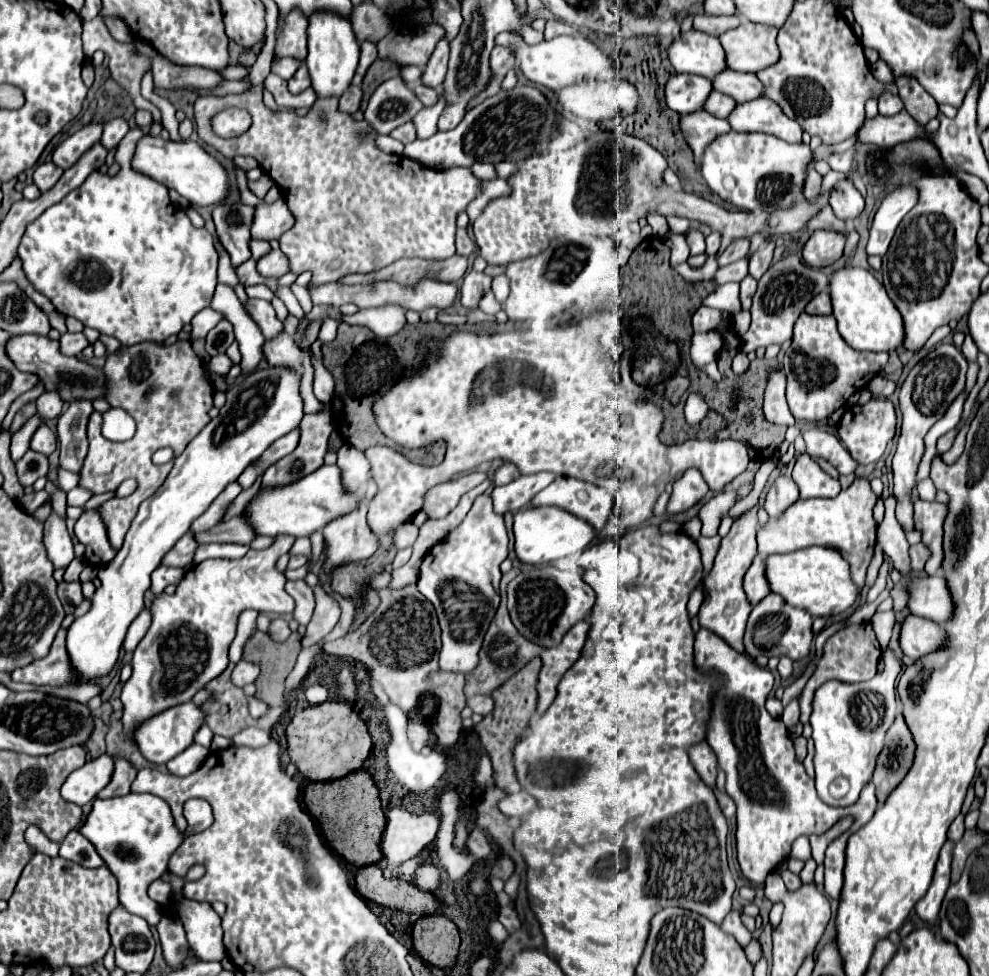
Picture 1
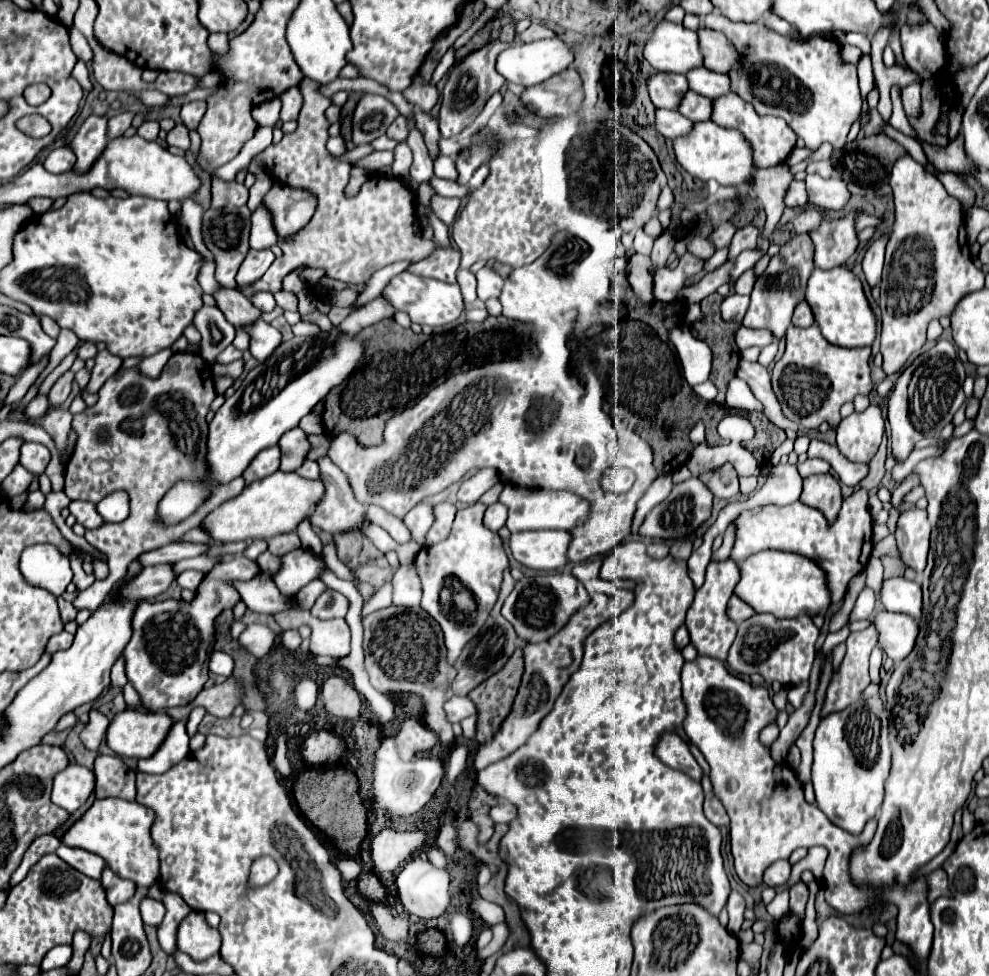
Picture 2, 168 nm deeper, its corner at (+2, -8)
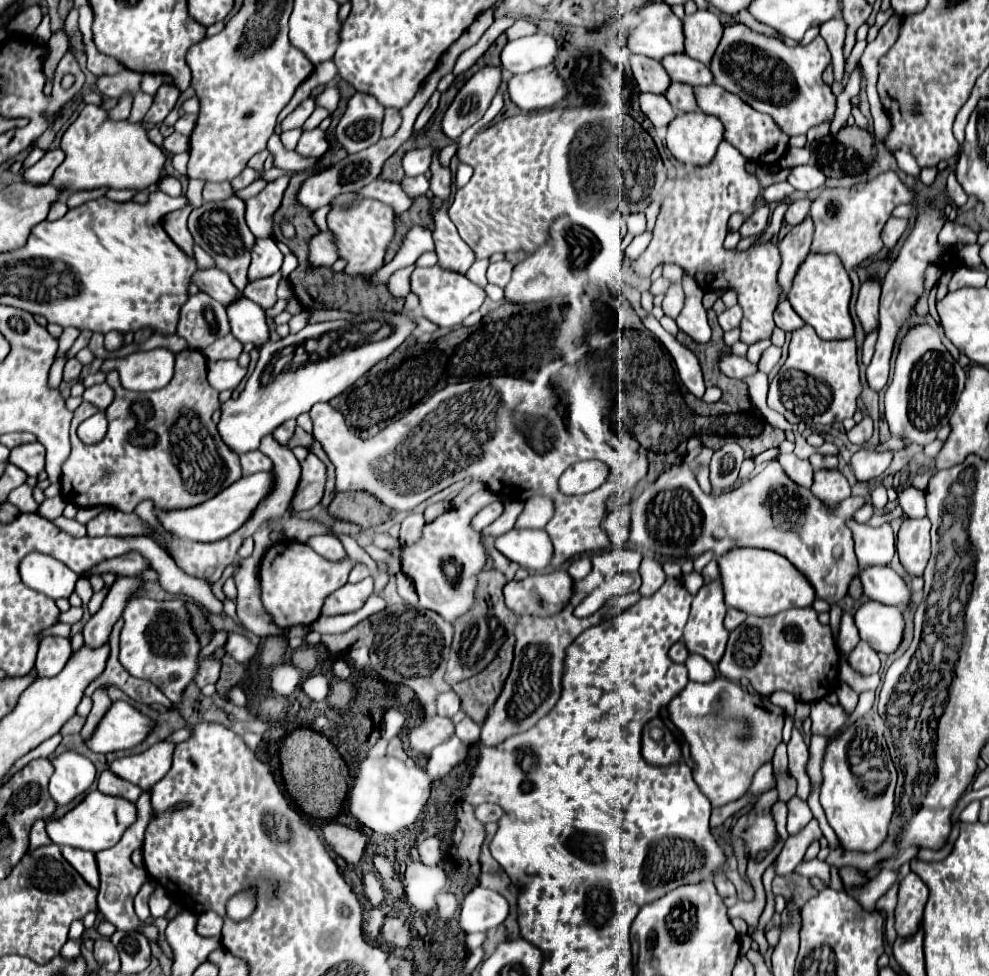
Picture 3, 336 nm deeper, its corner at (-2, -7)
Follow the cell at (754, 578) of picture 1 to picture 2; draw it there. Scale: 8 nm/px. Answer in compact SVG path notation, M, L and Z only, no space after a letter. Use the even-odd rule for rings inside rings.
M731 596L729 604L727 604L727 616L735 622L735 624L741 624L743 620L751 618L755 614L755 610L747 604L743 604L743 600L739 600L737 596Z

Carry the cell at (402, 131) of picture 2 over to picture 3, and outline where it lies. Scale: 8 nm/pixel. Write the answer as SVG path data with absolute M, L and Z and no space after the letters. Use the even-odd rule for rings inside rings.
M385 109L385 121L383 121L383 137L391 137L401 125L401 115L397 109Z

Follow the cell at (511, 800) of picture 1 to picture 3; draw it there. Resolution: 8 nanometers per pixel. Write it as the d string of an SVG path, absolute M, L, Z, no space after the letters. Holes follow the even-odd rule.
M479 805L479 807L475 807L475 817L483 823L497 821L501 815L503 815L503 809L499 805Z

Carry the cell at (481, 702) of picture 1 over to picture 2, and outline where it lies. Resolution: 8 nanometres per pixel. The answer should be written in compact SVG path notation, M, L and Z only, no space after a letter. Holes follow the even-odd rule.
M451 696L445 702L443 708L445 708L445 714L447 714L447 720L449 722L461 722L463 718L467 718L471 714L477 714L477 710L469 702L469 698L461 698L461 696Z

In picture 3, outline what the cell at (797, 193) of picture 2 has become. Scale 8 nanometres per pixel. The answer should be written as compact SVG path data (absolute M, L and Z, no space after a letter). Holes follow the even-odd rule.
M783 181L783 183L775 183L775 185L769 185L769 187L763 189L763 197L765 197L765 201L769 201L769 203L785 201L785 199L789 199L793 193L795 193L795 189L793 189L787 181Z

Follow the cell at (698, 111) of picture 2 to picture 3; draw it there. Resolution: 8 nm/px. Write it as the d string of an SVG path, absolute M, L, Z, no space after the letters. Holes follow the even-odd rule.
M673 83L669 87L669 91L665 93L665 97L669 99L669 103L679 111L679 113L685 113L685 111L695 111L695 93L693 93L693 87L691 85L685 85L685 83Z

